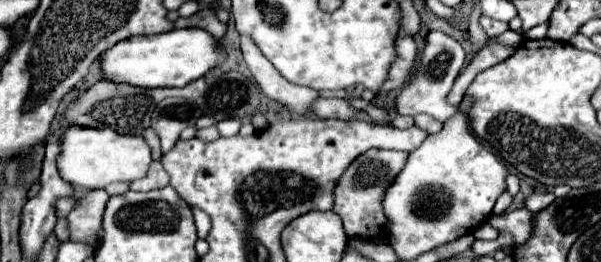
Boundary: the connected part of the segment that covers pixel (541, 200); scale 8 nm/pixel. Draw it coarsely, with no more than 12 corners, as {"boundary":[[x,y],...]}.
{"boundary":[[533,193],[525,209],[539,213],[555,199],[553,193]]}

